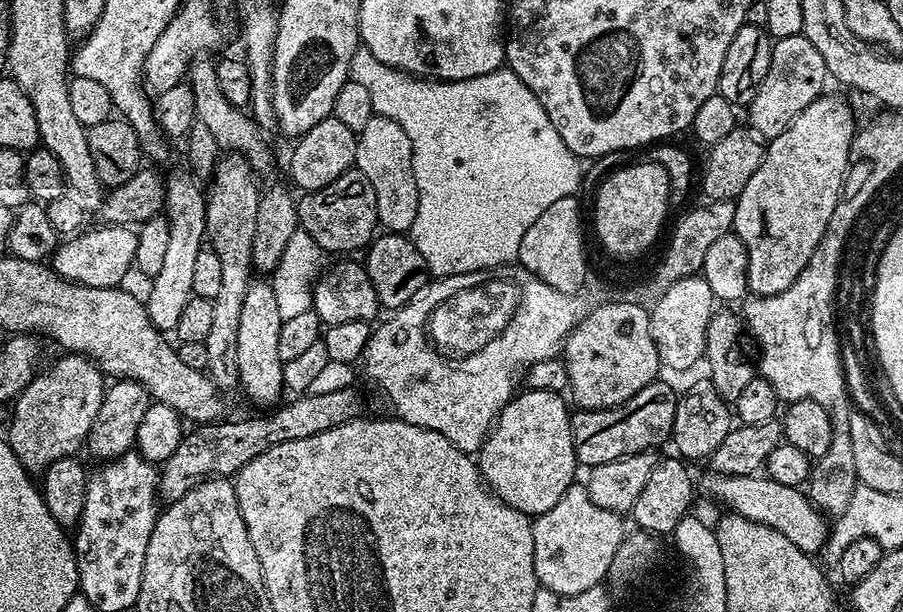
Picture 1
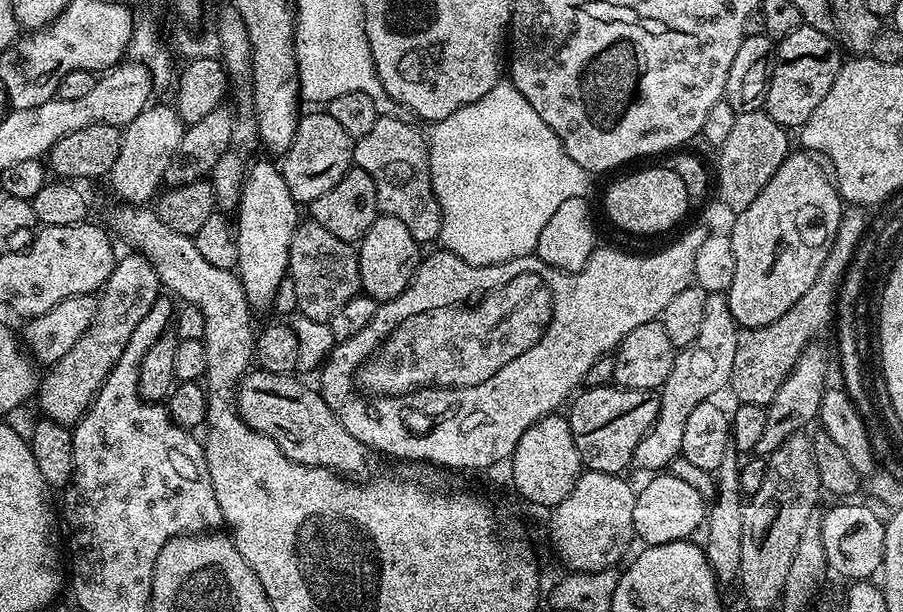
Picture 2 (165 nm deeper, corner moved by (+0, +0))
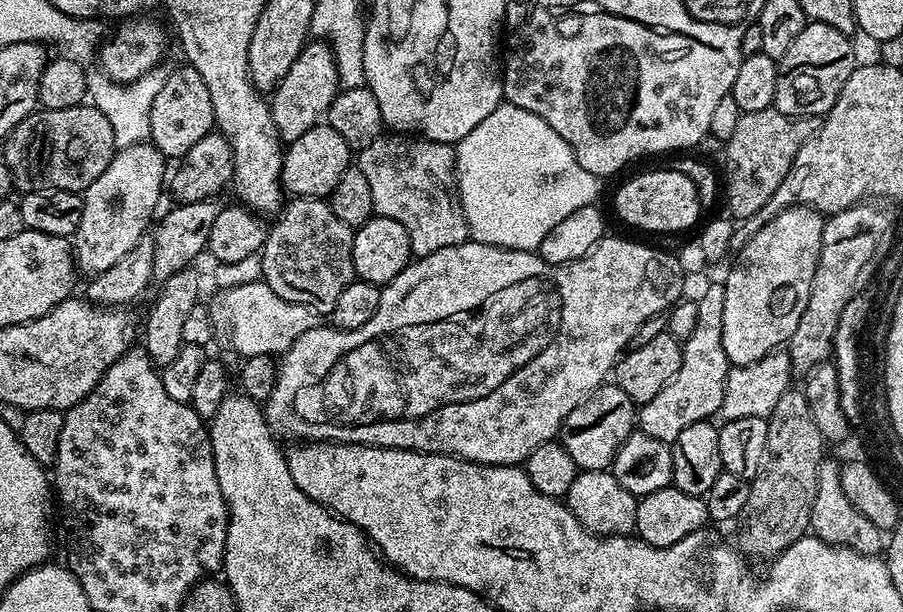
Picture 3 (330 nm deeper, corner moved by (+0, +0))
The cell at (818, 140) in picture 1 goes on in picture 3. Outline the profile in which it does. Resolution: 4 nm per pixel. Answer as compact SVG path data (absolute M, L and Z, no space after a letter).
M793 206L782 210L758 234L754 234L746 242L746 246L735 257L736 265L728 272L728 277L722 280L724 293L726 294L726 306L722 306L722 350L726 350L726 358L729 365L746 366L766 358L771 352L783 349L791 341L794 329L798 327L798 318L802 318L802 310L806 310L806 302L810 302L810 282L814 282L814 270L818 266L818 254L822 250L822 230L824 229L825 217L807 206Z

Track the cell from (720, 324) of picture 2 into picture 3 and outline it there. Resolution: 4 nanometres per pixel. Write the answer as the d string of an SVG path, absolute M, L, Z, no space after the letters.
M716 282L705 290L701 296L696 300L698 306L698 326L694 326L693 332L690 334L688 340L683 341L682 344L682 366L678 366L678 374L674 374L674 378L670 378L670 382L666 386L662 386L662 390L658 390L658 394L654 394L654 398L650 398L650 402L639 405L638 408L638 428L639 431L650 434L650 438L658 438L658 442L666 442L673 445L676 443L678 434L682 434L682 430L686 430L686 426L690 426L694 422L702 422L703 420L712 420L713 417L719 413L722 406L722 394L724 393L724 383L728 377L728 369L730 367L728 359L726 358L726 350L722 350L722 306L726 306L726 294L724 293L723 283Z

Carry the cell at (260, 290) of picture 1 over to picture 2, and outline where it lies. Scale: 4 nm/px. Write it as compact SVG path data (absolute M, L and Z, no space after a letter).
M253 159L246 169L244 185L240 188L238 207L234 215L234 231L238 246L238 262L235 273L246 292L248 306L252 310L268 308L276 291L285 287L290 258L290 242L296 233L298 205L284 181L283 171L276 168L271 159Z

